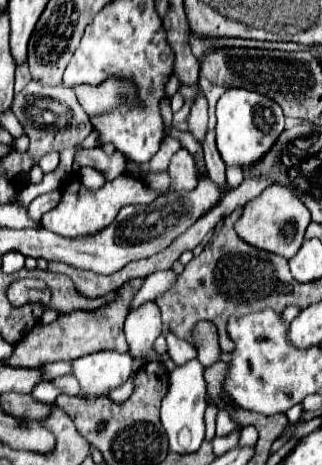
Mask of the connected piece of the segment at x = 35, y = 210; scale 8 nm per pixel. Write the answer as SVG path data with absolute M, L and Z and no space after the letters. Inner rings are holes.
M54 190L54 192L50 192L50 194L42 194L42 196L34 198L34 200L30 202L30 206L28 206L28 216L30 216L34 222L40 222L42 214L48 212L50 208L54 208L54 204L58 202L58 192L60 192L60 190Z

